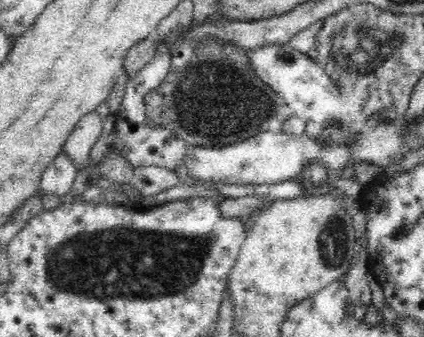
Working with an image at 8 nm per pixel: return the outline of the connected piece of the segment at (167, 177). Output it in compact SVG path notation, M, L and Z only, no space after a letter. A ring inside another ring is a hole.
M142 166L135 168L133 179L129 183L138 194L138 198L157 195L161 191L167 191L180 183L175 170L154 166Z

